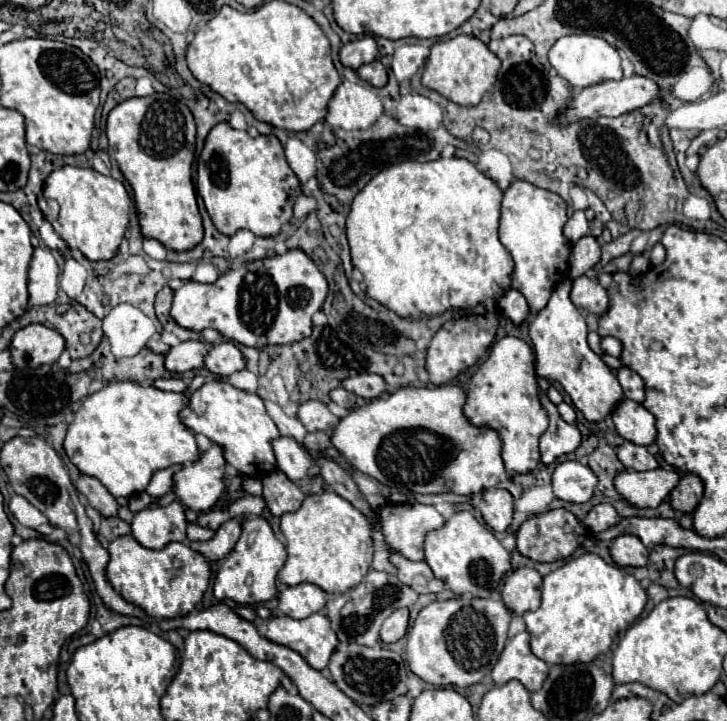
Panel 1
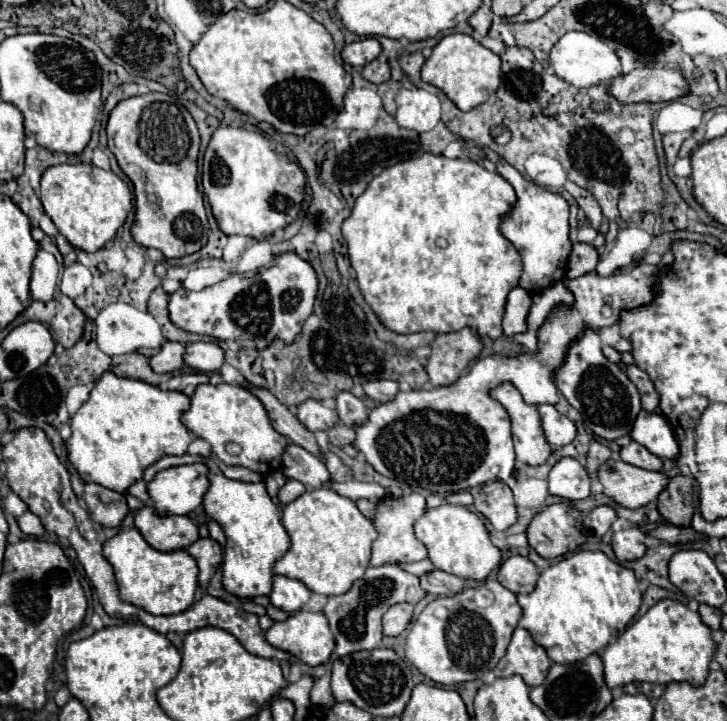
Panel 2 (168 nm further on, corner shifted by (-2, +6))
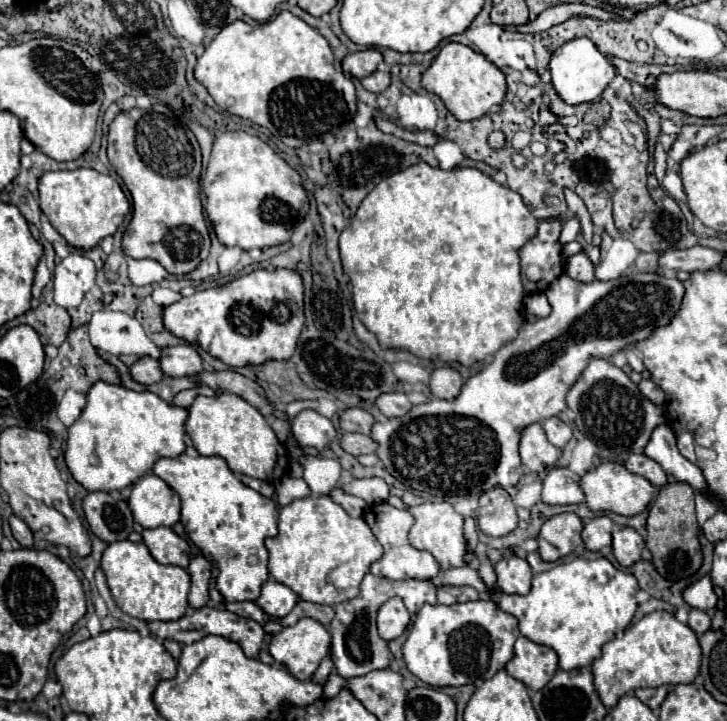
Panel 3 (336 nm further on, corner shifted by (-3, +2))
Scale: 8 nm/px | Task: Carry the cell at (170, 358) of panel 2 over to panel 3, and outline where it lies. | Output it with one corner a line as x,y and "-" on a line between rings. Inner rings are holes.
138,358
132,366
130,366
130,376
132,380
140,382
140,384
154,384
158,380
162,380
162,372
160,372
160,364
156,364
154,358

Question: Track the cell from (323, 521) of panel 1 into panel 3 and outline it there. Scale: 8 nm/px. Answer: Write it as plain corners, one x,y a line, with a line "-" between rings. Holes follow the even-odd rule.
308,496
284,506
278,516
278,534
274,538
266,538
266,548
270,554
268,572
276,582
288,586
300,600
328,606
352,600
358,594
360,582
370,566
382,556
380,542
368,524
364,520
352,520
352,516
348,516
344,508
334,504
328,496

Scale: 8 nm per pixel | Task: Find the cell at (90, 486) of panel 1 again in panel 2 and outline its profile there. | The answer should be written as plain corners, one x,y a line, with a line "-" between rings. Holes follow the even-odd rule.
93,482
85,484
83,500
89,508
91,518
101,526
109,526
109,528
119,526
121,520
125,518
125,514
129,512
125,496
109,490
101,484
93,484

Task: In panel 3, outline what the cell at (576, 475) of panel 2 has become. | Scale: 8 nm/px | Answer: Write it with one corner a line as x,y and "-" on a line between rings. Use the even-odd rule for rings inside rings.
552,468
542,480
542,502
546,504
578,504
584,502
580,476
568,468

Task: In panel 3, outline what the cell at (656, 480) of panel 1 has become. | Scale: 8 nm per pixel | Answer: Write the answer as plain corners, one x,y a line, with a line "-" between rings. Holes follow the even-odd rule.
604,462
598,468
590,470
586,476
582,476
580,488
586,496
586,506
590,510
614,512
614,514
622,514
622,516
636,516
642,510
646,510
646,506
652,500
652,490
654,490
654,486
648,480
628,472
622,464
614,464
614,462

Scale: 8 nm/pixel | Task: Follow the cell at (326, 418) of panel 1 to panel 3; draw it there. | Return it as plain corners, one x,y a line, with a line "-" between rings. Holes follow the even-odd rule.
302,410
292,420
292,434
300,446
312,446
322,450
336,438
336,428
316,410

